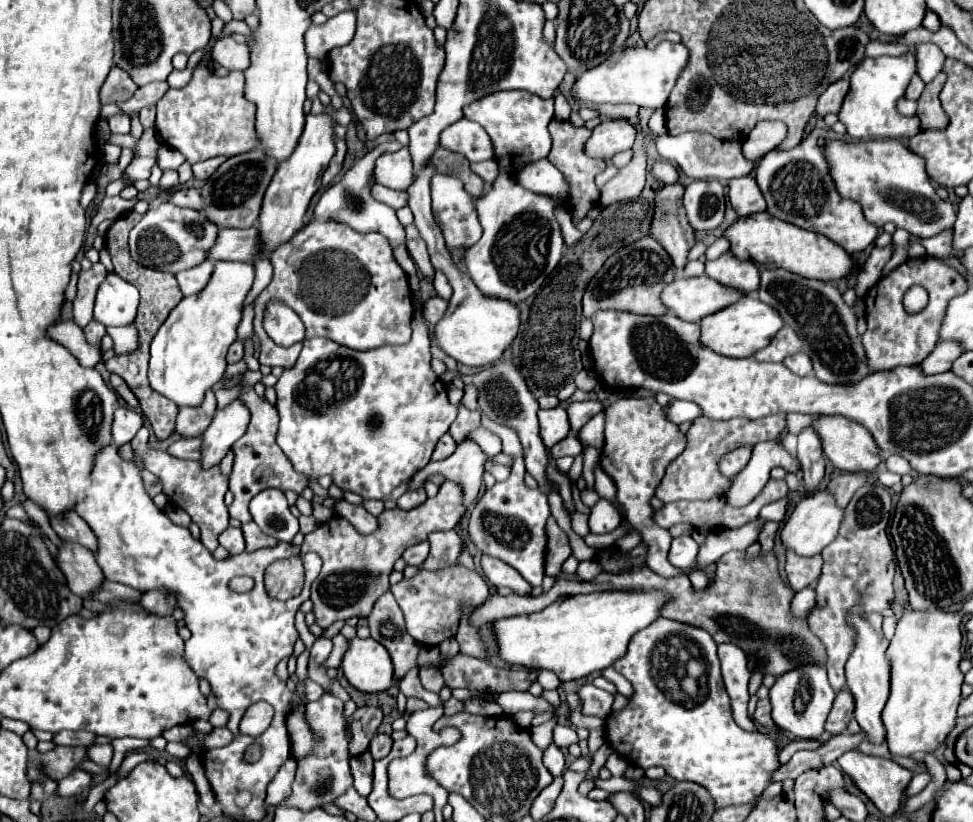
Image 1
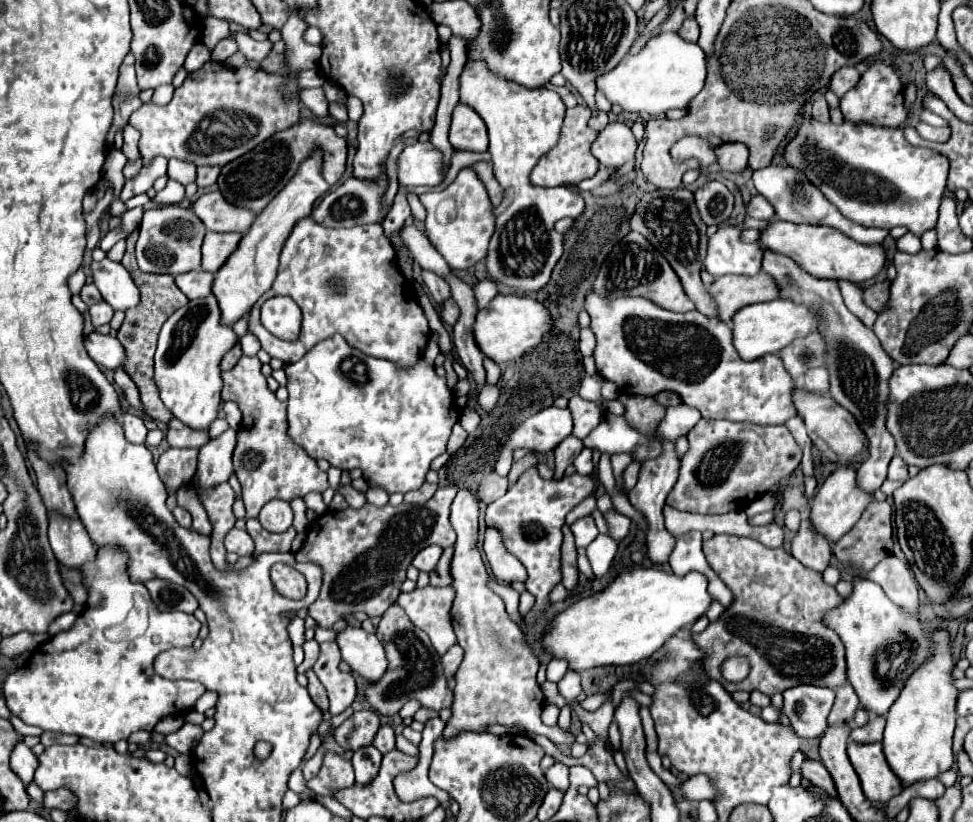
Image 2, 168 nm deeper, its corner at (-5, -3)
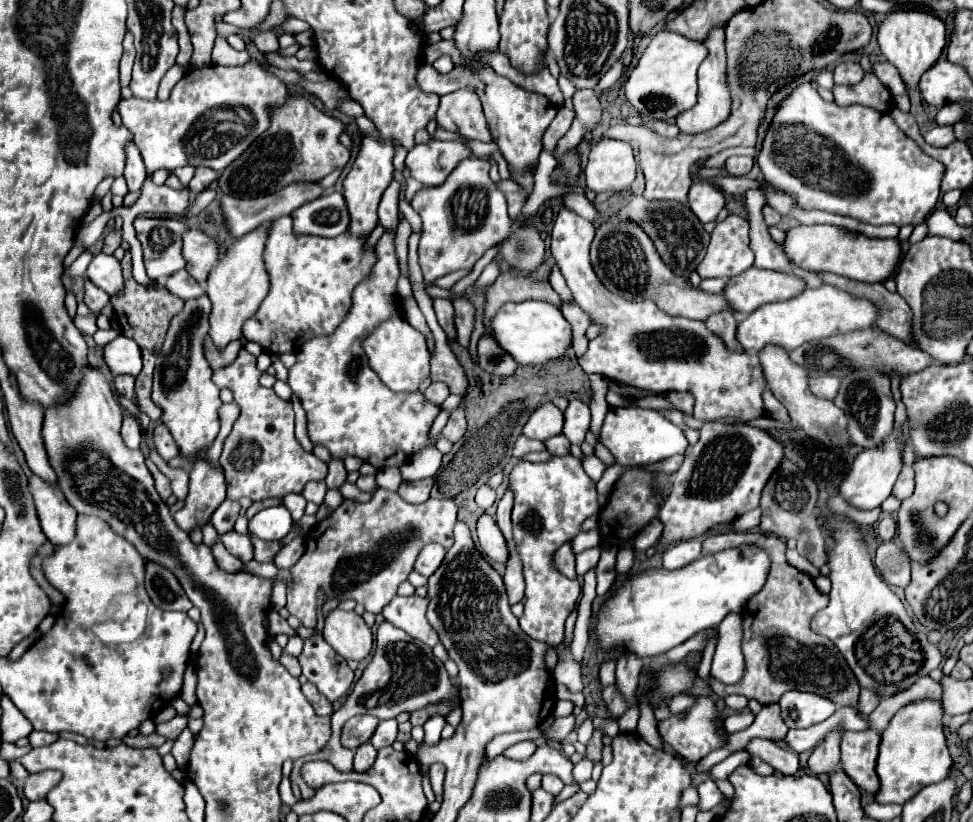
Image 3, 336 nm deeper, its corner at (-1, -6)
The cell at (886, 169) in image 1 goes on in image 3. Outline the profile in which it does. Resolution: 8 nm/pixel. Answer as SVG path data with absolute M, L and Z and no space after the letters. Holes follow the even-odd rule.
M801 84L787 100L781 102L757 156L761 172L773 188L793 192L803 208L817 208L839 216L857 218L859 222L881 226L917 226L935 208L941 196L945 166L927 156L909 136L905 136L889 114L865 106L841 108L825 102L811 84Z

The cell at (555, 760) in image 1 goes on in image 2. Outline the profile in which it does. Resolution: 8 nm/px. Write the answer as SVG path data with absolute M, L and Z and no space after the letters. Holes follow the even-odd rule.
M555 763L547 773L545 773L547 781L551 783L551 787L565 791L569 787L569 767L565 767L563 763Z

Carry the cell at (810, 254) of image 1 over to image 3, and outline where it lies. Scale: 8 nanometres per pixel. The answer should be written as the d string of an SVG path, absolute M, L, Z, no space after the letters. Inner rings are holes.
M795 226L787 232L783 240L783 252L803 270L809 272L833 272L843 278L857 282L885 282L895 270L897 258L901 254L899 240L879 240L861 234L847 232L837 226Z

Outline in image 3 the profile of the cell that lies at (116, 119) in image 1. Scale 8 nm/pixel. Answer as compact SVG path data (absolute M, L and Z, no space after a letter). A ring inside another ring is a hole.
M133 140L129 144L125 144L125 154L127 154L127 160L125 160L125 172L123 172L123 176L127 180L129 190L133 192L133 190L139 190L141 184L145 182L145 178L147 178L145 176L145 164L143 164L141 154L139 154L139 150L137 150L137 146L135 146Z

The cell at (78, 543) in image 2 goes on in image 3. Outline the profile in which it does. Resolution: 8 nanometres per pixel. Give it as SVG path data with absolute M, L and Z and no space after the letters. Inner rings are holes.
M33 476L29 480L31 492L35 498L37 514L41 520L43 534L53 546L67 546L75 540L77 532L77 512L69 506L63 492L55 486L49 486L47 482L41 482L41 478Z

